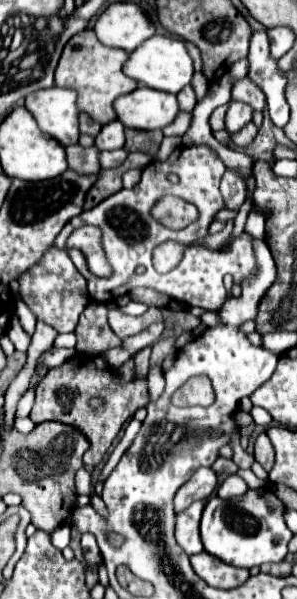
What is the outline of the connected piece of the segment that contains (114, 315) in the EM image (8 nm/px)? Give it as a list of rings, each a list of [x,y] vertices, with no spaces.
[[[119,307],[111,309],[109,311],[109,325],[111,329],[115,331],[115,335],[119,339],[127,339],[127,337],[133,337],[141,331],[145,331],[151,323],[157,323],[157,321],[163,321],[163,313],[161,309],[157,307],[149,307],[143,315],[139,317],[131,317],[131,315],[125,315],[119,311]]]

